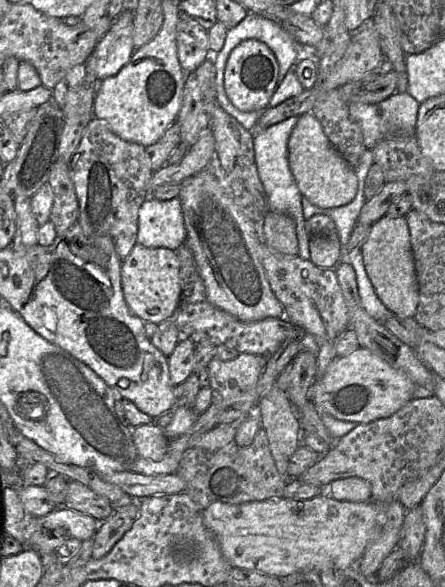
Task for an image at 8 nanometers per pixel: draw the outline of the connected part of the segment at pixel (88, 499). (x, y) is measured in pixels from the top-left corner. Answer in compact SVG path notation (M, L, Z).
M68 481L67 496L62 507L88 514L99 523L108 519L115 511L107 498L78 481Z

